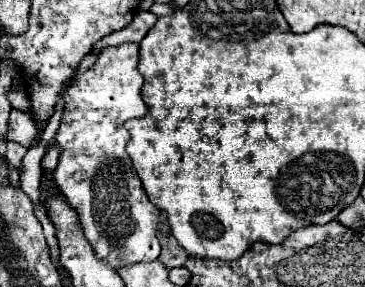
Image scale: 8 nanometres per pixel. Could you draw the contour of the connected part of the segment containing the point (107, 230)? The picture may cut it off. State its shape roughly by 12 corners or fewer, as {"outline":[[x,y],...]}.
{"outline":[[138,44],[66,92],[54,180],[112,268],[160,256],[126,154]]}

